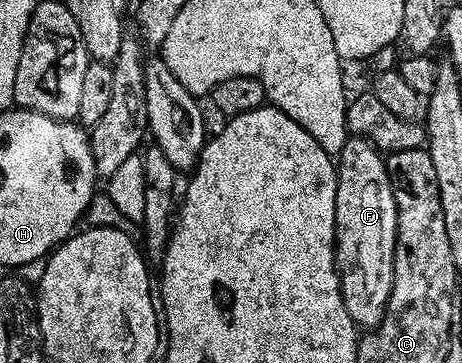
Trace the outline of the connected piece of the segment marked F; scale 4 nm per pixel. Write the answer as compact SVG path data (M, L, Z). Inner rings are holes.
M350 138L348 145L341 150L337 163L337 204L335 205L335 221L337 222L337 275L341 278L343 301L347 305L347 313L357 322L358 328L376 329L385 319L387 305L391 301L393 282L395 281L395 253L397 252L397 230L399 229L399 213L393 191L393 177L389 174L386 156L375 148L371 142L362 138Z

